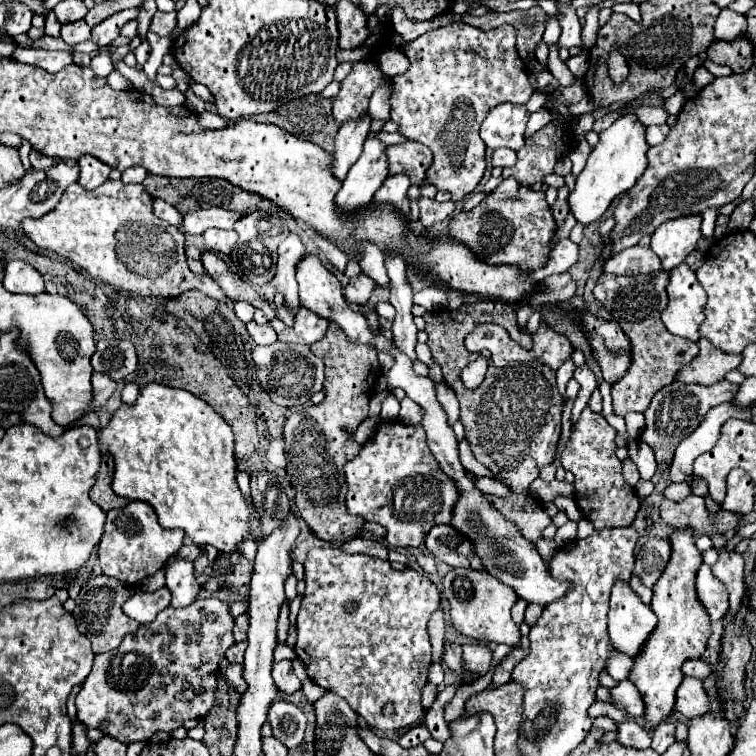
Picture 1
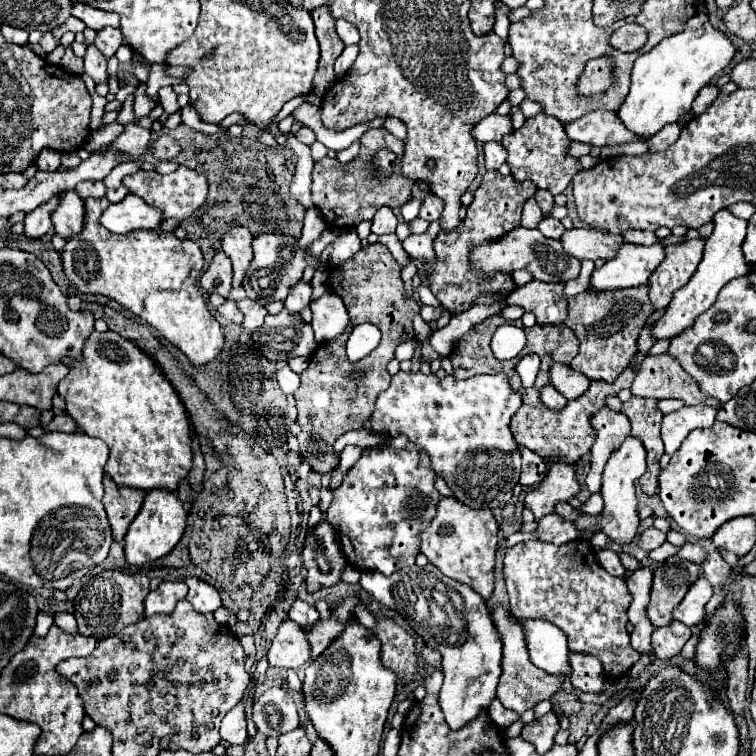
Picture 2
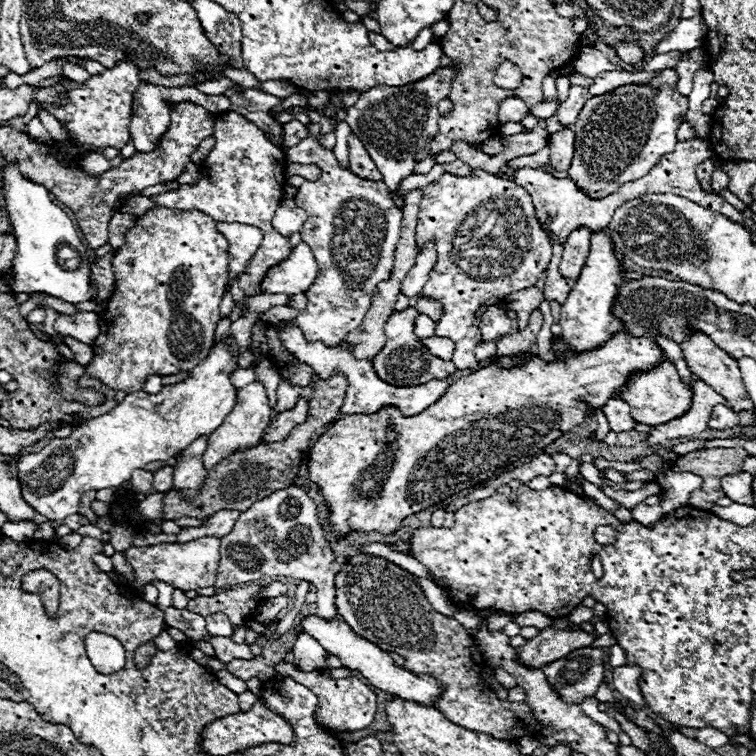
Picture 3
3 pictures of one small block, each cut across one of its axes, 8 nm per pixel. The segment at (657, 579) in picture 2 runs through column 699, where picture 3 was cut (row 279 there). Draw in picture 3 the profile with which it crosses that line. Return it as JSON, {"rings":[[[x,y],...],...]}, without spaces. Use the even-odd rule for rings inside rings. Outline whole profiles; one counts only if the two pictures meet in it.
{"rings":[[[578,228],[578,230],[572,230],[572,234],[564,242],[560,274],[570,282],[576,282],[582,274],[582,268],[586,264],[588,250],[590,250],[590,234],[592,232],[586,228]]]}

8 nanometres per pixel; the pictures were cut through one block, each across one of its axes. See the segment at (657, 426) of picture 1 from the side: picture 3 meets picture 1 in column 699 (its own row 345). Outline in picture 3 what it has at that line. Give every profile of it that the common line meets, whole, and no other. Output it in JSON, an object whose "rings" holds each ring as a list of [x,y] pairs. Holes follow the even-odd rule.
{"rings":[[[408,306],[402,312],[394,312],[388,322],[386,322],[386,346],[372,358],[374,370],[376,374],[394,386],[418,386],[418,384],[426,384],[434,378],[448,378],[456,372],[454,362],[452,360],[442,360],[438,356],[432,356],[428,352],[428,348],[422,344],[420,338],[416,338],[414,334],[414,324],[416,318],[420,316],[420,312],[414,306]]]}

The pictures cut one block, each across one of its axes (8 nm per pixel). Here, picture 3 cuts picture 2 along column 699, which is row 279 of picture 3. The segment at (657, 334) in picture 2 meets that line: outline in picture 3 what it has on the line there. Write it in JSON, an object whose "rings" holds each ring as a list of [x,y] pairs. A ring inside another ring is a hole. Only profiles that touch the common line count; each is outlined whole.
{"rings":[[[300,242],[288,260],[284,260],[280,266],[270,268],[268,276],[262,282],[262,290],[268,294],[298,294],[306,292],[316,276],[318,276],[318,264],[314,260],[314,254],[308,244]]]}

